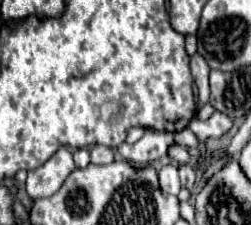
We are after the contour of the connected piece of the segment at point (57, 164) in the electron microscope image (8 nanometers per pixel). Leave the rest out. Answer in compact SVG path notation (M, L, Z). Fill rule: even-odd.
M62 146L46 164L28 172L26 190L30 198L36 200L36 198L52 196L64 184L64 180L74 168L76 164L72 160L72 152L66 146Z

